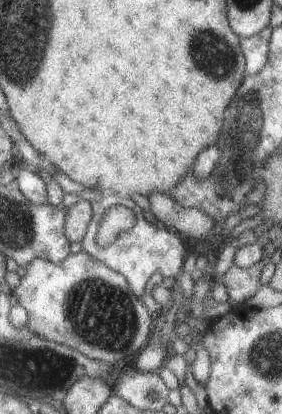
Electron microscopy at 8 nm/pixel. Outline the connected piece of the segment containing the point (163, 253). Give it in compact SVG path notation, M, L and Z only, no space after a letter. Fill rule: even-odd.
M98 192L95 194L94 199L89 202L91 216L85 229L85 234L79 241L81 251L90 255L90 257L97 262L104 264L108 269L123 275L128 287L138 299L141 299L141 295L144 289L146 289L146 281L150 279L152 274L159 272L162 277L175 278L180 271L182 271L181 267L186 255L182 237L175 235L173 232L168 233L168 230L162 230L160 227L146 222L142 216L143 210L138 207L131 198L123 198L122 196L112 193ZM114 205L124 205L124 207L128 207L128 209L134 213L136 221L130 229L118 235L112 243L105 247L99 247L94 242L94 235L98 223L102 215L104 215L104 212Z

